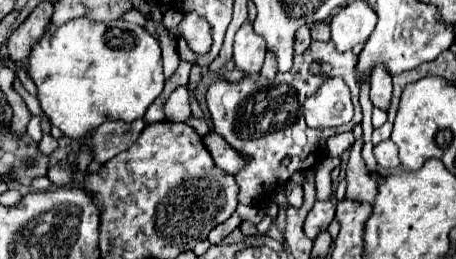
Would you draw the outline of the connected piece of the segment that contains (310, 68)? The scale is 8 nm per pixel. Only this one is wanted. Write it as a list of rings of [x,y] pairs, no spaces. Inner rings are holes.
[[[313,40],[305,54],[295,56],[295,64],[289,72],[277,74],[271,82],[263,82],[261,76],[245,78],[241,82],[225,82],[217,78],[207,90],[207,108],[213,116],[213,130],[223,136],[235,150],[251,156],[251,164],[245,170],[235,174],[235,182],[239,184],[239,202],[241,204],[257,204],[277,186],[289,180],[293,170],[307,170],[321,162],[325,152],[325,140],[333,134],[339,134],[339,128],[323,128],[313,130],[305,124],[303,118],[303,102],[309,94],[317,90],[317,86],[331,76],[341,76],[345,84],[351,88],[351,98],[355,106],[353,124],[361,122],[361,106],[359,106],[359,86],[355,80],[355,64],[357,56],[353,52],[337,52],[333,42]],[[291,156],[291,164],[281,168],[281,160]]]

